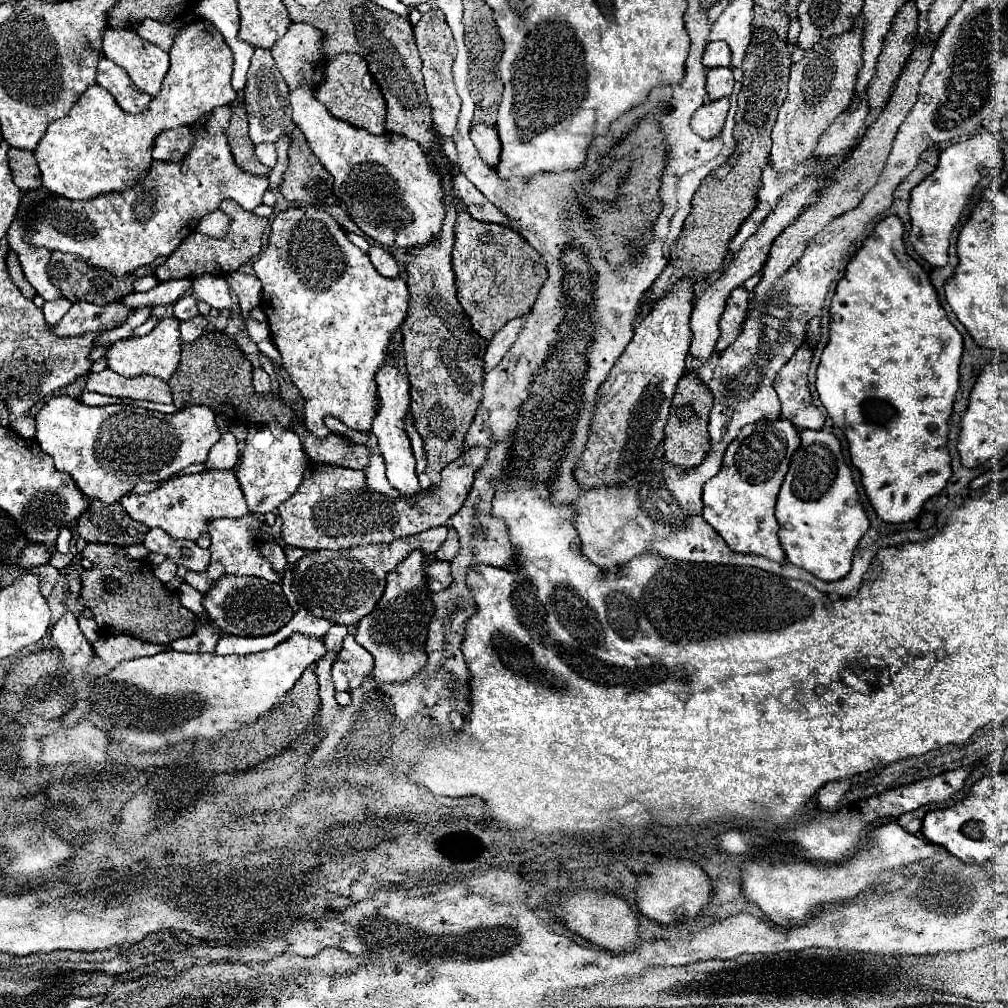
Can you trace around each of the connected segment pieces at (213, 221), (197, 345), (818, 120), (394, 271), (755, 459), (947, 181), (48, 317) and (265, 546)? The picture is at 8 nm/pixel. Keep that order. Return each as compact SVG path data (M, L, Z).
M215 210L201 218L201 222L197 224L197 232L211 238L223 238L229 232L229 216L223 214L223 210Z
M205 332L191 344L183 344L181 364L169 380L173 404L181 410L187 404L205 404L215 414L225 414L231 424L265 424L277 420L281 426L291 428L291 422L301 414L279 398L265 398L255 392L251 384L251 362L239 350L233 338L223 332Z
M853 26L853 30L843 32L835 38L823 40L805 52L801 62L791 66L789 76L789 94L779 108L777 122L773 126L773 146L771 146L771 162L779 172L791 172L805 160L813 156L813 148L819 142L823 130L835 120L837 114L847 110L853 100L857 74L861 70L863 56L863 26Z
M371 246L367 256L371 258L371 264L375 266L375 270L385 276L385 278L395 278L399 274L399 268L397 268L397 262L395 258L391 256L391 252L387 252L385 248L381 246Z
M785 418L749 424L729 444L719 474L703 486L703 518L723 536L731 550L765 556L775 562L785 560L785 552L777 538L779 524L775 518L775 500L787 474L789 460L799 446L799 432Z
M981 132L965 142L957 142L947 150L943 150L937 168L921 184L913 188L909 198L909 218L911 218L909 242L913 244L915 252L931 266L947 264L949 236L967 204L967 198L971 196L975 184L981 180L981 174L999 168L1001 162L1003 156L997 138L991 132Z
M59 298L55 302L45 302L43 306L43 314L45 314L45 322L47 324L55 324L61 320L61 316L71 308L71 302L65 298Z
M261 542L259 544L259 552L261 552L263 558L267 558L271 562L275 572L283 572L285 570L287 558L285 558L285 552L283 552L283 548L279 544L275 544L275 542Z

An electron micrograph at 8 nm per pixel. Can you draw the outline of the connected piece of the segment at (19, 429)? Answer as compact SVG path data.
M25 416L25 418L19 418L13 426L11 426L19 436L23 436L23 438L35 438L35 418L29 418L29 416Z

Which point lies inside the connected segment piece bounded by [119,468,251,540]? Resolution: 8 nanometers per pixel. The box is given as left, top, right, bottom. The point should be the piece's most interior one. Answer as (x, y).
(182, 506)

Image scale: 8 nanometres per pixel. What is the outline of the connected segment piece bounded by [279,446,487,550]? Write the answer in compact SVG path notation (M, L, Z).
M485 448L465 450L455 462L443 470L439 484L429 486L417 496L389 498L371 492L365 484L365 472L335 468L327 464L309 464L307 474L299 490L279 506L279 516L283 520L281 538L293 548L353 548L367 544L383 544L397 538L413 536L435 526L443 526L465 502L471 490L475 470L485 462Z

